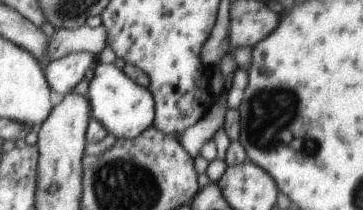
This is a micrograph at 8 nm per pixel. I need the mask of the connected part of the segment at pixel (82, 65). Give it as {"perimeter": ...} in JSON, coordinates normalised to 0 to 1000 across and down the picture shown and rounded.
{"perimeter":[[[245,248],[190,257],[127,310],[129,386],[154,438],[187,452],[237,367],[237,338],[267,295],[267,262]]]}

